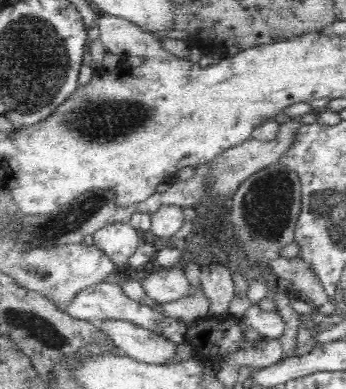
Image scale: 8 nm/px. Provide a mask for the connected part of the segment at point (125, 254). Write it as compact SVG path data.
M128 222L106 224L92 234L94 244L101 247L121 269L127 268L126 260L135 252L141 241L139 232Z

